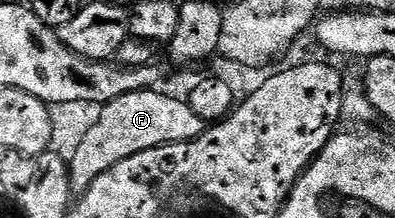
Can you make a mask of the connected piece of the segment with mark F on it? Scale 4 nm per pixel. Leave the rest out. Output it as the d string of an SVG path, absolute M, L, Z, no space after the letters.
M159 89L133 91L104 105L98 123L77 139L72 158L68 160L67 175L73 195L86 193L100 174L124 158L162 145L194 140L205 131L206 122L193 113L189 101L161 92Z

